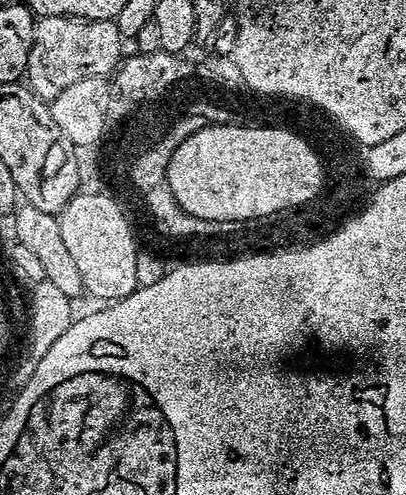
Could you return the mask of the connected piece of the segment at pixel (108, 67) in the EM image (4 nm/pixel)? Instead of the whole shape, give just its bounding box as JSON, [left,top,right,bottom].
[25,17,123,103]

